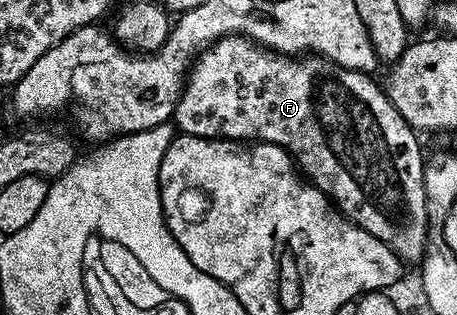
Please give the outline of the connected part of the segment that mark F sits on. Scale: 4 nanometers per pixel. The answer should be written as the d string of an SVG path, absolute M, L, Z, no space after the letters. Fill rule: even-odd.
M240 35L221 37L214 41L209 48L197 54L191 68L185 78L185 87L181 90L181 98L171 118L172 124L181 133L192 137L215 137L222 141L266 141L272 145L283 147L299 166L300 172L312 184L316 185L349 220L353 221L363 231L375 235L388 249L400 257L402 262L420 262L425 255L425 244L429 238L429 220L427 219L427 199L425 198L425 163L426 154L421 154L421 145L417 142L418 134L405 122L403 115L395 111L390 103L388 95L380 84L373 82L374 78L367 73L360 73L354 69L345 69L341 65L334 65L332 61L326 61L324 57L305 55L298 59L293 55L275 53Z

